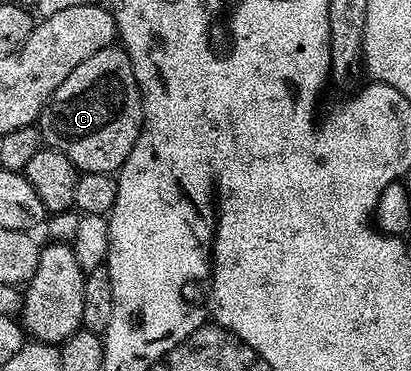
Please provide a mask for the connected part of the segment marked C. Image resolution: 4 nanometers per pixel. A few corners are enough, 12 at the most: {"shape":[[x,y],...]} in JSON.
{"shape":[[125,50],[91,53],[39,130],[78,172],[120,171],[141,132]]}

